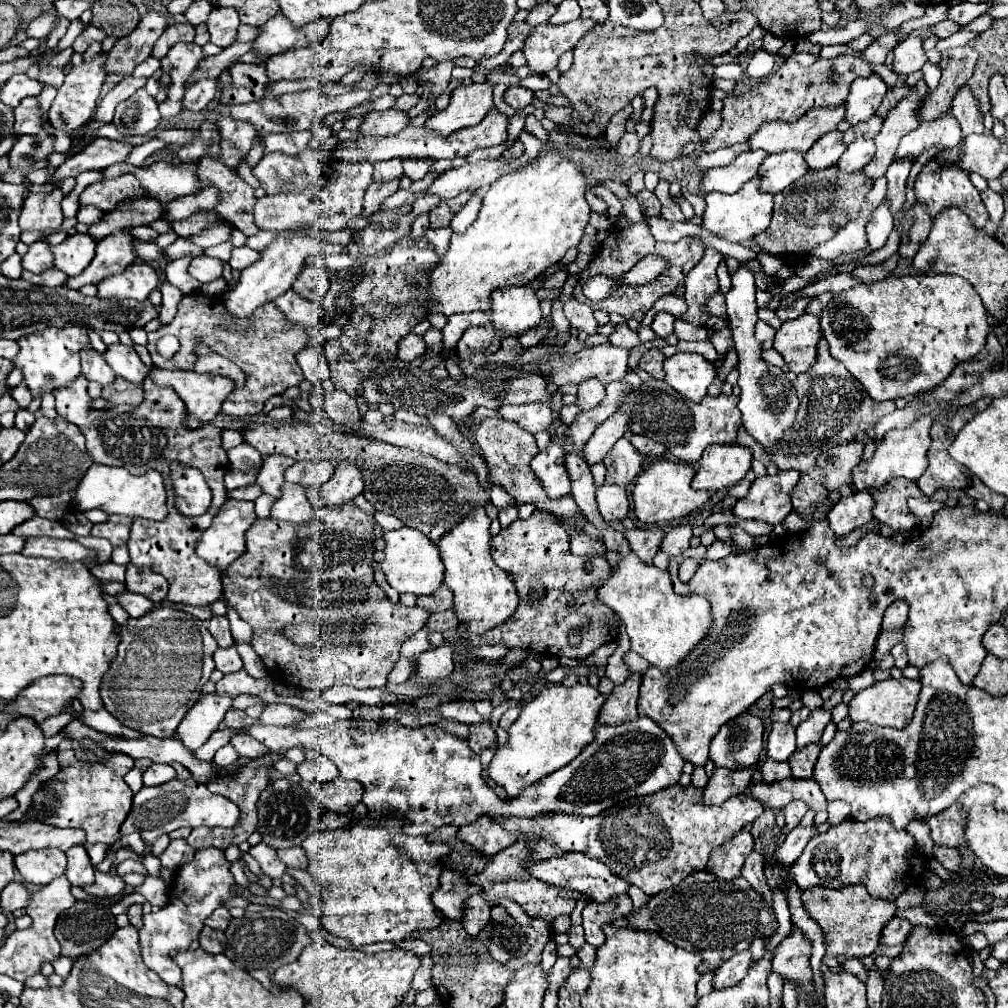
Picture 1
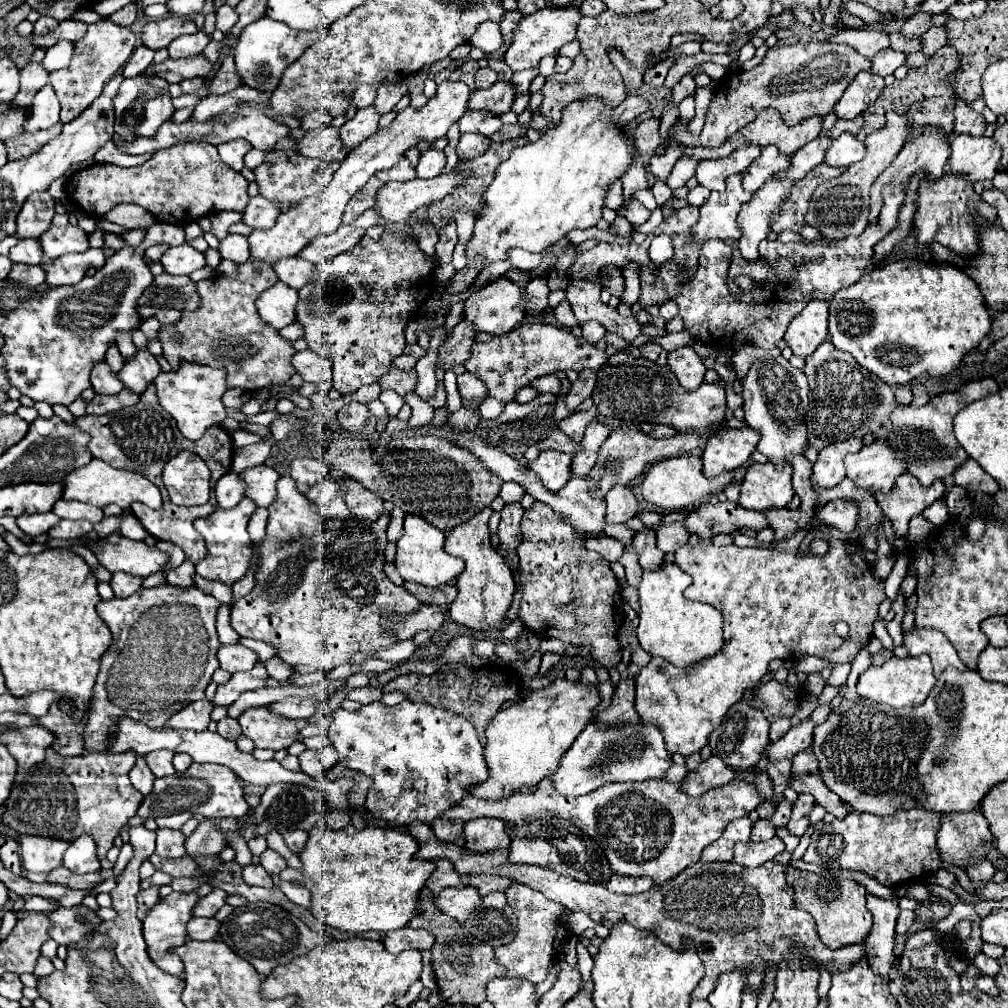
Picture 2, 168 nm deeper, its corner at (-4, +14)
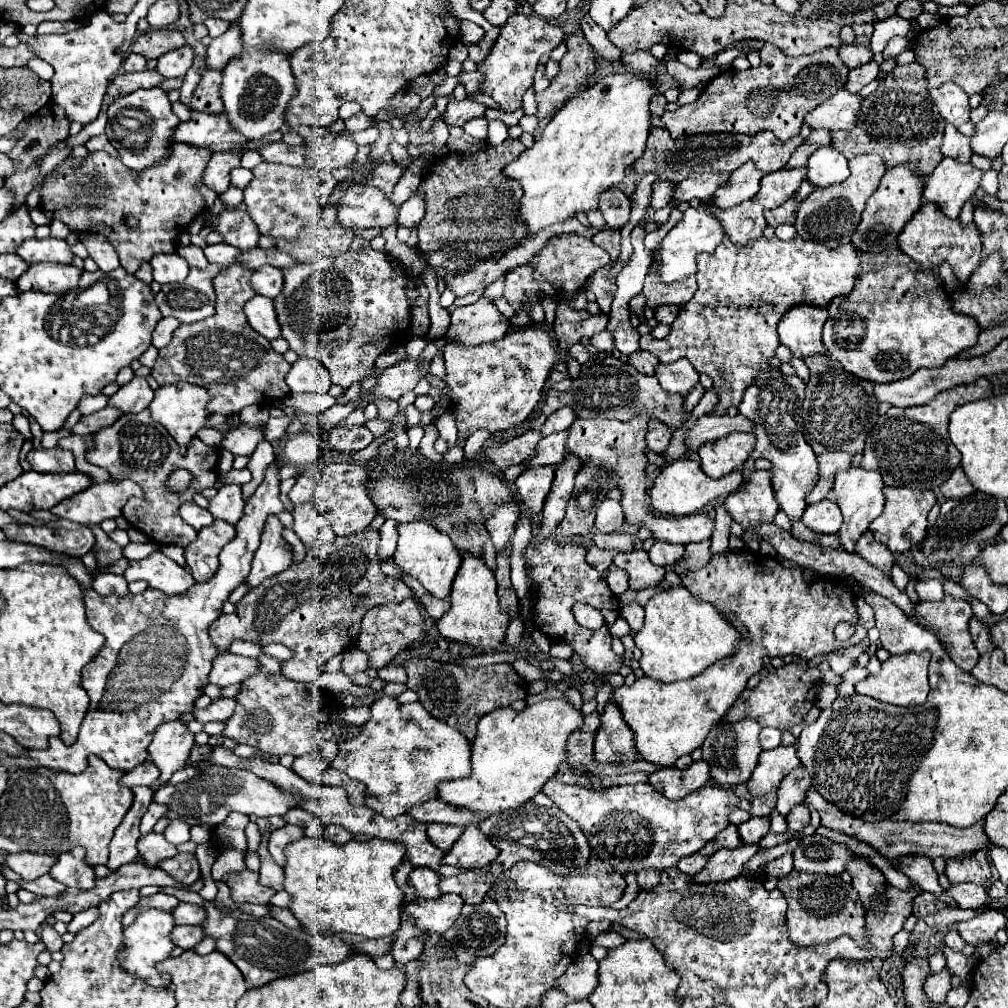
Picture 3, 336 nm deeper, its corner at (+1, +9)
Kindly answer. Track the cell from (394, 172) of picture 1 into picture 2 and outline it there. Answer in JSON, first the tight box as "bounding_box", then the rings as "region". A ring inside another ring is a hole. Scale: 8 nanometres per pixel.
{"bounding_box":[387,158,415,180],"region":[[[403,158],[399,164],[395,164],[395,168],[391,168],[387,172],[389,180],[413,180],[415,178],[415,168],[411,166],[411,162],[407,158]]]}

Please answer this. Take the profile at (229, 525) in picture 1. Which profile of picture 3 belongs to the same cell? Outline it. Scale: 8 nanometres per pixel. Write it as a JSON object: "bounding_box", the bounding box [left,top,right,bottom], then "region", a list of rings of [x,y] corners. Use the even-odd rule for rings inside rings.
{"bounding_box":[186,521,236,581],"region":[[[214,521],[210,527],[198,531],[194,545],[186,547],[186,563],[196,581],[208,581],[218,569],[218,555],[222,547],[234,539],[236,527],[226,521]]]}

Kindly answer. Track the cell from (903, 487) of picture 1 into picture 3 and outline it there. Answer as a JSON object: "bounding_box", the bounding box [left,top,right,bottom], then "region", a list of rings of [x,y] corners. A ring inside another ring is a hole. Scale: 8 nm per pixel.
{"bounding_box":[870,487,936,553],"region":[[[884,487],[886,505],[882,515],[870,523],[870,531],[886,543],[892,553],[902,553],[918,545],[926,537],[926,515],[936,503],[936,495],[932,491],[918,491],[910,487]]]}

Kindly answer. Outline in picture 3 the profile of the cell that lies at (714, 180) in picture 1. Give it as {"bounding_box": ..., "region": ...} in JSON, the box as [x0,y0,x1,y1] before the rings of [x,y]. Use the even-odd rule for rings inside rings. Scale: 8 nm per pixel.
{"bounding_box":[672,173,726,201],"region":[[[698,173],[698,177],[688,177],[680,181],[674,189],[672,201],[692,201],[692,199],[710,199],[714,195],[714,189],[726,181],[726,173]]]}

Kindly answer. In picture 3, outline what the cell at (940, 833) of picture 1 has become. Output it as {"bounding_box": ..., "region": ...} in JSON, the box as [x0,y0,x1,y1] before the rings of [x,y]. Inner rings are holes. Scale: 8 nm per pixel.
{"bounding_box":[946,849,990,887],"region":[[[978,849],[972,855],[966,857],[954,857],[954,859],[946,859],[946,877],[952,883],[976,883],[982,887],[988,887],[988,879],[990,879],[990,865],[988,865],[988,857],[986,857],[986,849]]]}

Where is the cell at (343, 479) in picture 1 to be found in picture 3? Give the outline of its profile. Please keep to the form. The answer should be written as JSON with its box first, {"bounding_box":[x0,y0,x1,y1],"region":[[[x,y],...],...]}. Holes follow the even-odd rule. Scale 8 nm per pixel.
{"bounding_box":[294,501,336,547],"region":[[[312,501],[300,503],[294,507],[294,533],[304,541],[306,547],[316,547],[322,543],[332,541],[336,535],[330,529],[330,521],[322,513],[318,513],[316,505]]]}

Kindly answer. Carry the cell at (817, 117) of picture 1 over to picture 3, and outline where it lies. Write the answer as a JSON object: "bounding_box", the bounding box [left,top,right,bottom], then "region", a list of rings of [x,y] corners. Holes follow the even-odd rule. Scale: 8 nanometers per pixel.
{"bounding_box":[632,127,804,183],"region":[[[660,127],[660,129],[650,129],[648,145],[646,145],[642,157],[638,157],[632,167],[638,173],[656,171],[660,179],[666,179],[672,183],[680,183],[682,179],[688,177],[688,173],[732,173],[734,169],[738,169],[740,165],[744,165],[750,159],[758,165],[758,169],[762,173],[772,173],[772,171],[782,169],[788,163],[790,155],[802,143],[804,143],[804,137],[800,137],[800,135],[788,139],[788,141],[780,141],[770,131],[756,133],[754,137],[722,133],[722,135],[696,135],[690,139],[672,141],[670,133]]]}

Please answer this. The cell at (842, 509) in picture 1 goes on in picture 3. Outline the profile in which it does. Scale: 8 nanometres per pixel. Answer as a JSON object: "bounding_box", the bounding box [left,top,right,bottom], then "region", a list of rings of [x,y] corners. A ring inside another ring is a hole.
{"bounding_box":[802,499,842,533],"region":[[[824,499],[820,503],[808,505],[804,515],[802,515],[802,523],[812,529],[814,533],[838,533],[840,525],[842,525],[842,513],[838,509],[836,503]]]}

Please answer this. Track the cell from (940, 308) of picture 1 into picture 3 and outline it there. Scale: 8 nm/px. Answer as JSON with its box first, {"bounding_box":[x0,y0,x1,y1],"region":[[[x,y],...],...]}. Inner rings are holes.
{"bounding_box":[824,265,980,383],"region":[[[888,265],[878,271],[862,273],[850,295],[836,297],[828,305],[828,321],[824,323],[826,353],[834,361],[840,361],[846,371],[874,383],[894,383],[906,379],[920,367],[942,367],[946,359],[974,347],[980,335],[980,327],[974,317],[952,313],[952,309],[954,305],[950,301],[950,293],[946,293],[931,271],[912,271],[906,265]]]}

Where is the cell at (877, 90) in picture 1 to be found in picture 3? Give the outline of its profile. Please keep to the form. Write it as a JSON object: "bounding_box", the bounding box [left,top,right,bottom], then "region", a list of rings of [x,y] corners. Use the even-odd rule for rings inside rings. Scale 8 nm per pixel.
{"bounding_box":[806,87,862,129],"region":[[[842,87],[834,97],[818,105],[814,111],[806,115],[806,123],[812,129],[854,129],[858,121],[858,109],[862,107],[862,95],[850,93],[846,87]]]}

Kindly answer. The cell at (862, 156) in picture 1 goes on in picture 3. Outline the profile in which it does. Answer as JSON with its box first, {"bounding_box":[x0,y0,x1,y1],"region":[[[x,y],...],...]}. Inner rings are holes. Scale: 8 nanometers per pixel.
{"bounding_box":[806,147,850,187],"region":[[[820,147],[816,153],[810,155],[808,159],[808,175],[806,179],[812,181],[816,187],[826,187],[832,183],[840,183],[850,175],[848,161],[838,149],[830,147]]]}

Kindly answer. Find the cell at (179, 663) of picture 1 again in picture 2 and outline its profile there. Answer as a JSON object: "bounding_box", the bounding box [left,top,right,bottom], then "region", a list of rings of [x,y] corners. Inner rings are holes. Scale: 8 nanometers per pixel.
{"bounding_box":[83,584,221,752],"region":[[[171,584],[141,588],[129,598],[111,598],[101,600],[97,604],[101,620],[113,632],[113,644],[101,656],[101,668],[97,674],[97,682],[93,686],[89,718],[83,732],[83,746],[87,750],[105,752],[121,716],[143,722],[149,728],[163,728],[165,720],[175,712],[179,712],[179,708],[187,706],[189,702],[205,698],[205,688],[209,686],[213,672],[219,668],[217,650],[221,642],[215,630],[215,616],[219,606],[221,606],[219,600],[199,590],[197,586],[181,588]]]}

